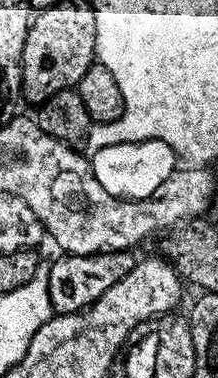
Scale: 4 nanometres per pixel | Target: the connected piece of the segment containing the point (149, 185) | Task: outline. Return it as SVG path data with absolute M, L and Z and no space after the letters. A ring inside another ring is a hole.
M153 140L107 145L92 153L90 164L97 176L97 182L105 191L113 194L115 198L142 201L153 196L151 194L172 179L178 160L178 155L171 145Z

